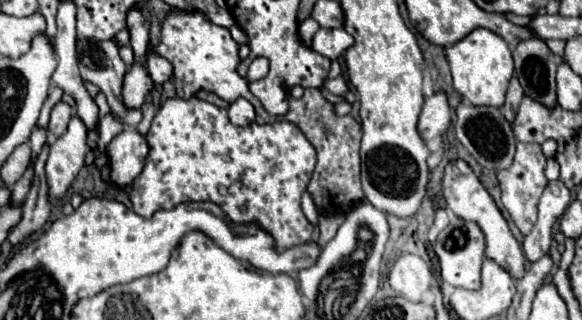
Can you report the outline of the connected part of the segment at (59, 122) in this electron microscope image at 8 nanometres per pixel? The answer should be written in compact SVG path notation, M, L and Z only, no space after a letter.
M58 102L54 108L52 108L52 116L50 116L50 124L48 124L48 130L54 134L54 136L62 136L68 128L68 122L72 118L72 108L66 104L66 102Z

